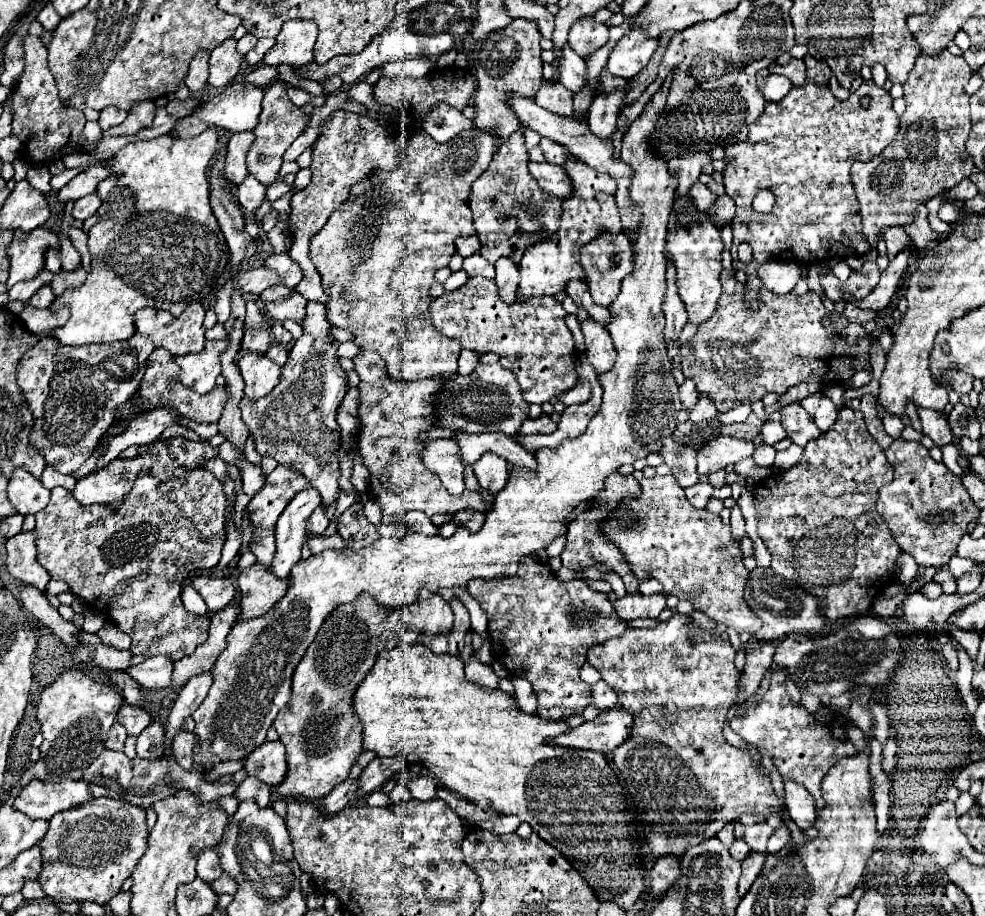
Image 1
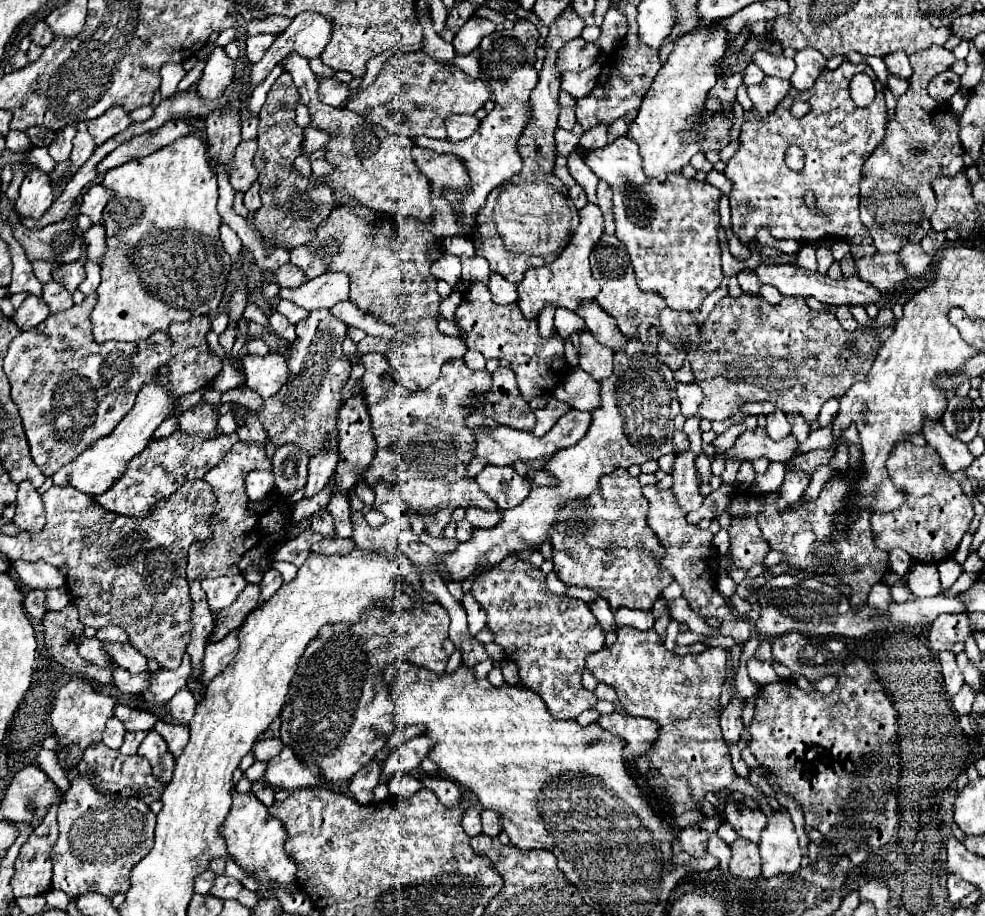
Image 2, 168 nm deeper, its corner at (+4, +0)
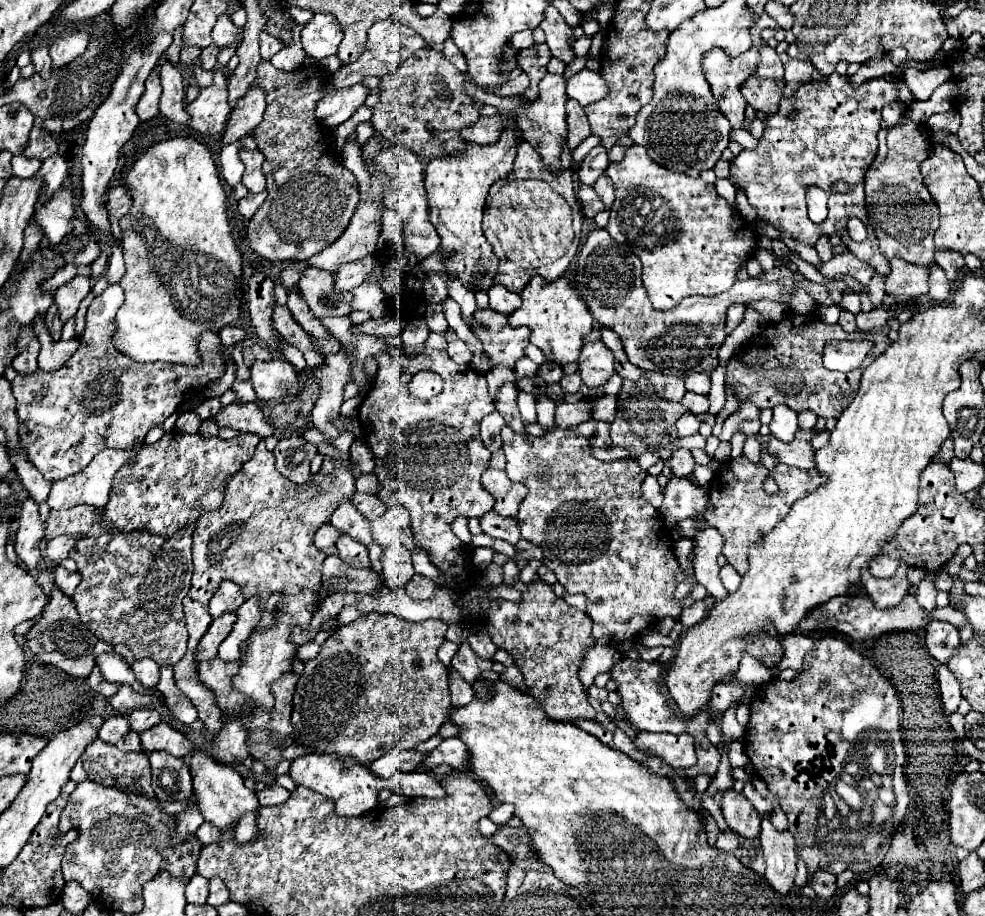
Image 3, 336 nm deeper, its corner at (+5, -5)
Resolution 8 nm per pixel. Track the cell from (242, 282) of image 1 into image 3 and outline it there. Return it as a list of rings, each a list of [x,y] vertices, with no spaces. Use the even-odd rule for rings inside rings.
[[[308,267],[300,273],[300,293],[312,309],[314,317],[326,315],[350,315],[352,293],[336,293],[332,289],[334,275]]]

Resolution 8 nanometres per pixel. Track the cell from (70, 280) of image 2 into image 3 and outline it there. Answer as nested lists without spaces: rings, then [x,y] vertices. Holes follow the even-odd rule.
[[[76,275],[72,281],[68,281],[56,289],[54,297],[56,297],[56,305],[58,305],[62,321],[70,319],[78,311],[78,305],[86,297],[88,291],[90,291],[90,279],[80,277],[80,275]]]

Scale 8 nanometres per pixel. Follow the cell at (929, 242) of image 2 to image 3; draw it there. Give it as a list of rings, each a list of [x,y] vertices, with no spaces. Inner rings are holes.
[[[936,249],[934,253],[934,261],[946,271],[946,277],[950,281],[956,281],[960,277],[960,269],[966,265],[962,255],[958,251],[950,251],[950,249]]]

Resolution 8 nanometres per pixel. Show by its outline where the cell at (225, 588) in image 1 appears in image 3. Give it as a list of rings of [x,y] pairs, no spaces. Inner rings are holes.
[[[224,581],[224,583],[220,583],[218,591],[210,599],[210,615],[218,617],[224,611],[236,611],[236,607],[240,607],[240,603],[244,603],[244,595],[242,595],[240,587]]]

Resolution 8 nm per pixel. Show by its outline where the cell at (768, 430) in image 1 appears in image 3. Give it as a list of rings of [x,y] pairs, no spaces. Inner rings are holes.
[[[776,405],[774,407],[774,417],[772,417],[772,423],[770,423],[770,431],[780,441],[786,441],[786,443],[792,441],[796,431],[798,431],[796,411],[792,411],[790,407],[784,407],[784,405]]]

